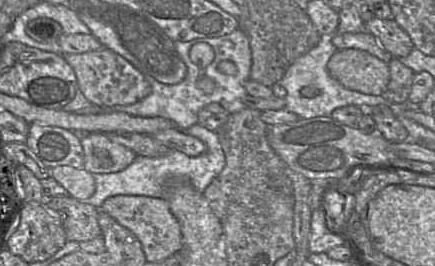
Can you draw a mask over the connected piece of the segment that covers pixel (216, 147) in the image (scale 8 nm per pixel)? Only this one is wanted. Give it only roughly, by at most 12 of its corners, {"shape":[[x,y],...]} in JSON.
{"shape":[[186,131],[206,151],[138,156],[124,170],[93,174],[100,208],[115,195],[167,196],[173,183],[203,191],[225,166],[216,132]]}

